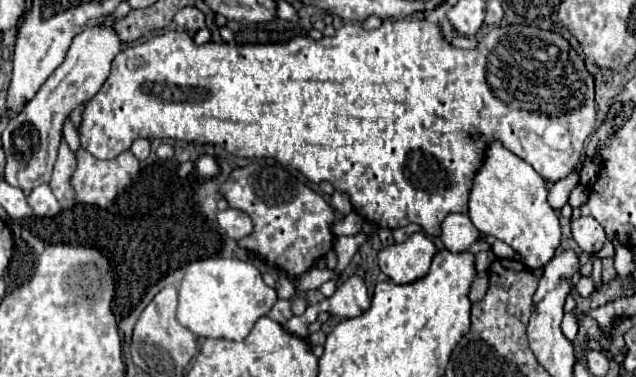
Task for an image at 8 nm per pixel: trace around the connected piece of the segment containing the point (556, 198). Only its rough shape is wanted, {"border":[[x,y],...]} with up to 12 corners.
{"border":[[580,168],[564,180],[554,182],[548,192],[548,204],[554,210],[568,202],[570,190],[580,180]]}

